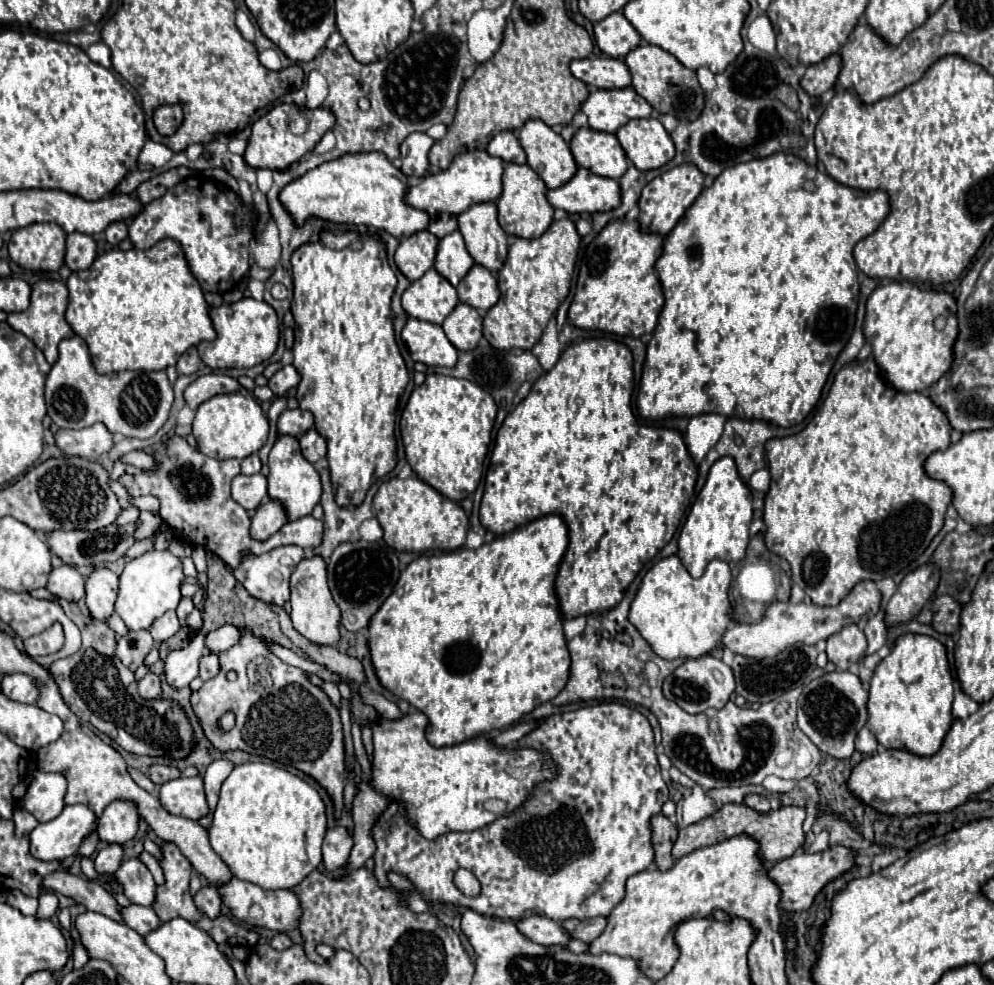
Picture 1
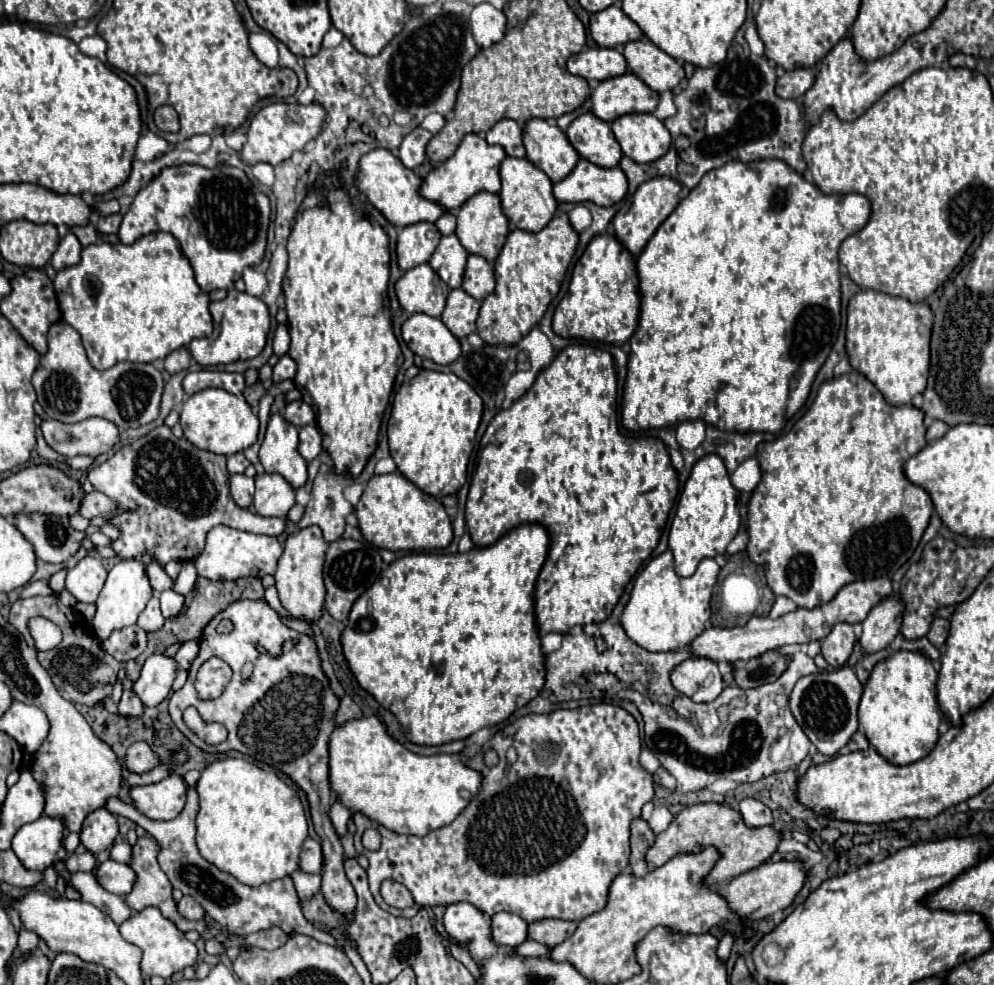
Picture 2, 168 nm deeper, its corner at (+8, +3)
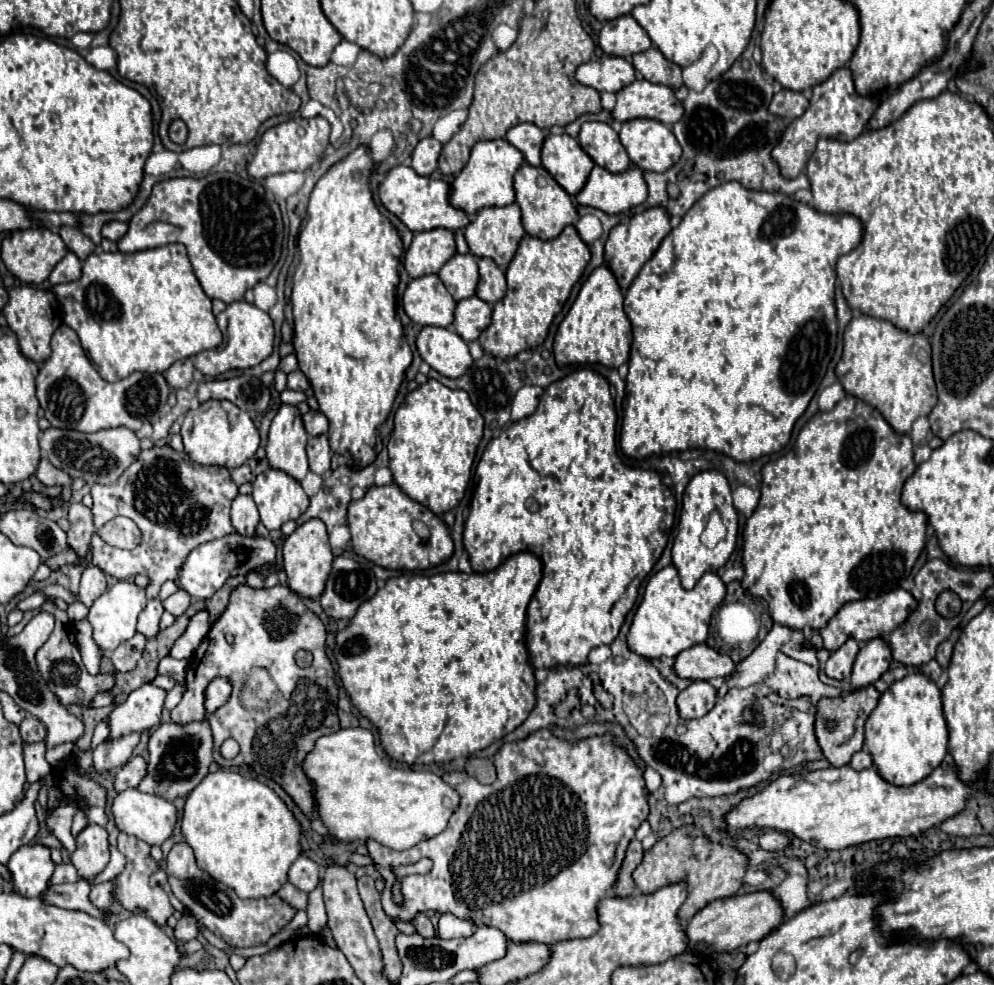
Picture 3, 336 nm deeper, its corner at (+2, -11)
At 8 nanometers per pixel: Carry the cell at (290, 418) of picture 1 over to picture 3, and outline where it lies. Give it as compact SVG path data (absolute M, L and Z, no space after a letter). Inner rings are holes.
M310 410L310 412L306 412L302 416L302 420L304 420L304 428L306 428L306 432L310 436L320 436L320 434L328 432L328 420L326 420L326 416L322 412Z

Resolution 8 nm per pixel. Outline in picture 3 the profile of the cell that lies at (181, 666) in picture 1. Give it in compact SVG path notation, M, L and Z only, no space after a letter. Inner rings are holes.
M152 682L142 684L138 690L134 690L128 700L118 704L116 710L108 716L110 738L158 726L166 694L168 692L164 688L158 688Z

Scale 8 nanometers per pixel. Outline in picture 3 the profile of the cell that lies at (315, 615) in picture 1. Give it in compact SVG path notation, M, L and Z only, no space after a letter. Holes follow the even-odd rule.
M308 520L304 524L300 524L296 528L296 532L292 532L284 546L282 546L282 556L284 556L284 572L288 576L288 588L294 592L294 594L300 594L300 596L306 596L306 598L320 598L324 588L326 588L326 580L328 580L328 574L332 570L332 550L330 550L330 544L328 544L328 532L326 532L326 526L324 522L320 520Z

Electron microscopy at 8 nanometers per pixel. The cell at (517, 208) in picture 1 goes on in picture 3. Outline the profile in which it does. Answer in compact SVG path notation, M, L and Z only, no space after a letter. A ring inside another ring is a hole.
M528 164L520 166L514 174L514 192L516 192L516 204L522 210L524 230L526 230L526 234L530 234L534 238L552 240L566 226L578 222L578 212L576 212L572 198L560 188L560 184L544 168L532 168ZM540 178L544 178L544 182L540 182Z

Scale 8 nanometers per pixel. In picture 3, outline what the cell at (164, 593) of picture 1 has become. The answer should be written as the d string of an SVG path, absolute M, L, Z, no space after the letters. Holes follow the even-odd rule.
M120 580L118 584L114 584L108 592L104 592L90 608L88 614L88 622L92 624L94 630L94 640L96 644L106 650L112 652L116 650L122 642L130 640L136 632L136 624L138 624L138 616L140 612L146 608L146 592L144 588L136 586L132 580Z

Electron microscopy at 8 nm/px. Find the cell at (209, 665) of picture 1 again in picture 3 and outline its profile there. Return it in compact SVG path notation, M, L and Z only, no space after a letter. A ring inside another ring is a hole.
M166 656L164 660L160 660L160 666L158 666L158 674L168 674L172 676L176 682L184 684L186 680L186 670L188 670L188 662L190 660L176 660L172 656Z

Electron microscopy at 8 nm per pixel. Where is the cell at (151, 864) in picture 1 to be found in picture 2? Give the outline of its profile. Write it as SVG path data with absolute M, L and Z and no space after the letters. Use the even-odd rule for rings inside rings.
M118 842L110 850L110 858L116 862L130 862L132 856L132 846L128 842Z

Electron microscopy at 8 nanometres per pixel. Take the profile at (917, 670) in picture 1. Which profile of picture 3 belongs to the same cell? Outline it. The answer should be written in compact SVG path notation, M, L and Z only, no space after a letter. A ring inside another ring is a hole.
M912 672L882 692L878 706L866 720L866 746L880 776L896 786L912 786L940 766L946 756L948 730L934 680L924 672Z

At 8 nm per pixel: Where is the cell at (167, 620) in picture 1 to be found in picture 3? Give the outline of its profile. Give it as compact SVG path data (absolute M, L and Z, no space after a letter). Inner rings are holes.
M158 598L150 600L144 612L138 616L138 632L144 634L148 640L154 638L160 632L160 618L162 618L164 606Z

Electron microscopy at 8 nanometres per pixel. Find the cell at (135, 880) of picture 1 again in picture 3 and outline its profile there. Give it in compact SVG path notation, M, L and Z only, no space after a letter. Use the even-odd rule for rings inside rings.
M100 882L100 884L94 884L92 886L92 892L90 892L90 900L94 906L98 908L110 908L112 902L114 902L114 882Z

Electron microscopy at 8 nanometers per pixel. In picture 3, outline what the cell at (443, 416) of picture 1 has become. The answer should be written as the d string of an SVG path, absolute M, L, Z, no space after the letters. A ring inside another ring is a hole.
M428 380L410 392L396 410L394 432L388 442L394 482L438 516L452 510L468 488L482 430L484 418L464 390L452 390L436 380Z

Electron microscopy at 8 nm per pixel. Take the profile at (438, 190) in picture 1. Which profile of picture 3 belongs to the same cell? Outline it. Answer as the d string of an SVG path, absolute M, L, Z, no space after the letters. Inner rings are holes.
M506 140L478 142L472 148L468 164L462 168L460 174L456 174L454 182L450 184L450 204L470 216L486 206L512 204L514 202L512 176L522 166L522 162L524 162L522 154L516 148L512 148L512 144L508 144Z

